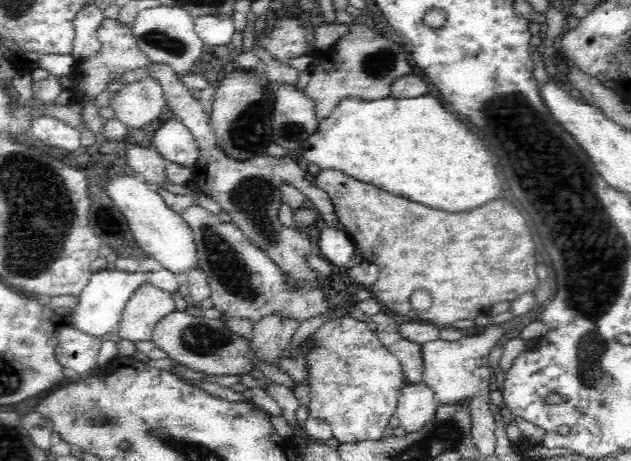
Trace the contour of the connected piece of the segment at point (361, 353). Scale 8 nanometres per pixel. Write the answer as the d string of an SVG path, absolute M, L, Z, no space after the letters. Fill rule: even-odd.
M350 316L340 317L324 324L314 333L314 335L317 337L318 341L321 341L321 350L313 352L312 371L309 372L307 378L309 386L311 387L309 392L309 416L321 418L324 422L327 422L331 426L332 436L341 444L358 443L366 440L379 440L378 438L384 436L384 429L388 426L388 418L390 418L390 414L396 412L398 390L400 390L400 386L404 383L404 381L402 381L403 372L400 368L398 359L386 350L386 347L381 343L378 335L374 331L370 331L366 327L365 322L351 318Z

